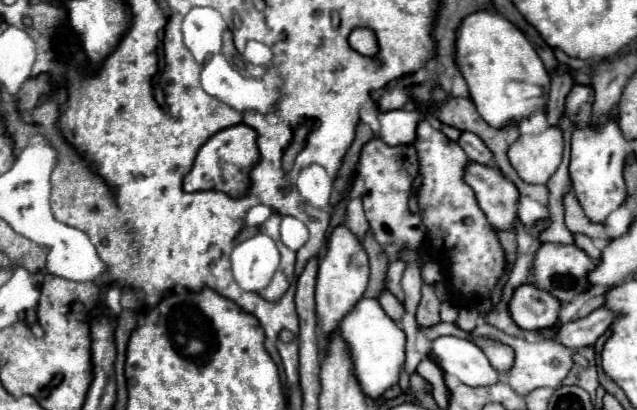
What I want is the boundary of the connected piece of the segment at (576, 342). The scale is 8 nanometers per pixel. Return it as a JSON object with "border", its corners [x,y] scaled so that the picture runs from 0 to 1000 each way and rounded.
{"border":[[[945,746],[914,780],[901,780],[895,790],[879,795],[873,829],[879,829],[885,844],[895,849],[932,844],[932,834],[958,800],[961,780],[967,780],[967,761]]]}

